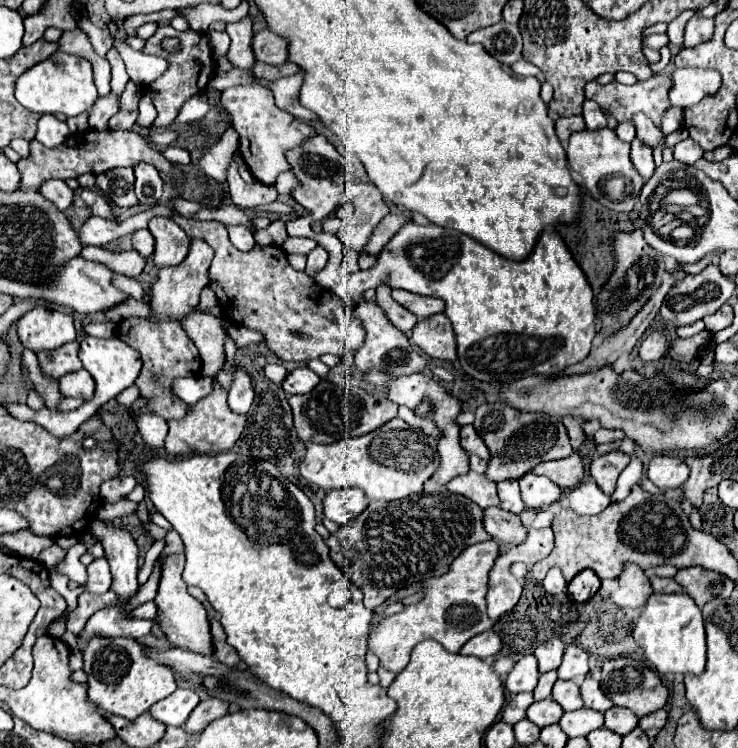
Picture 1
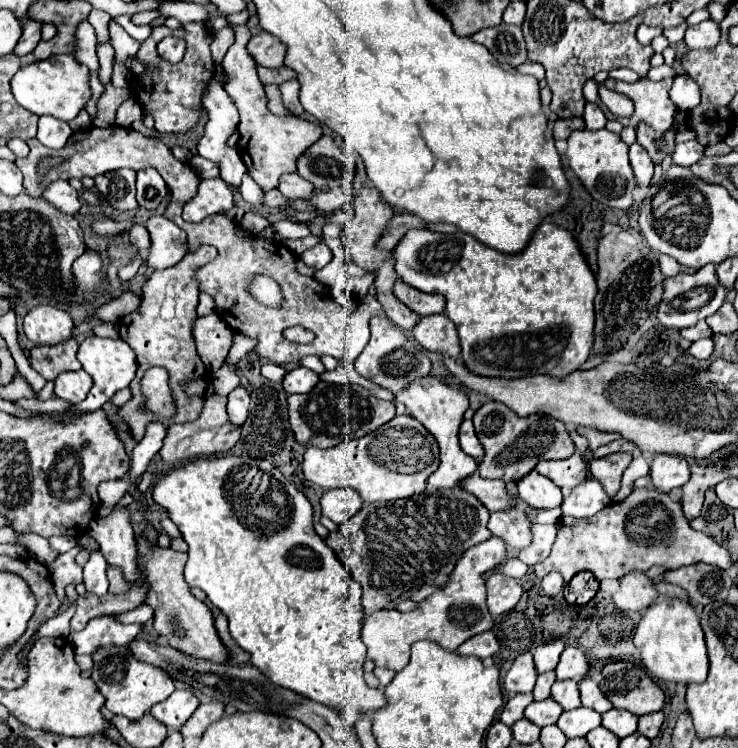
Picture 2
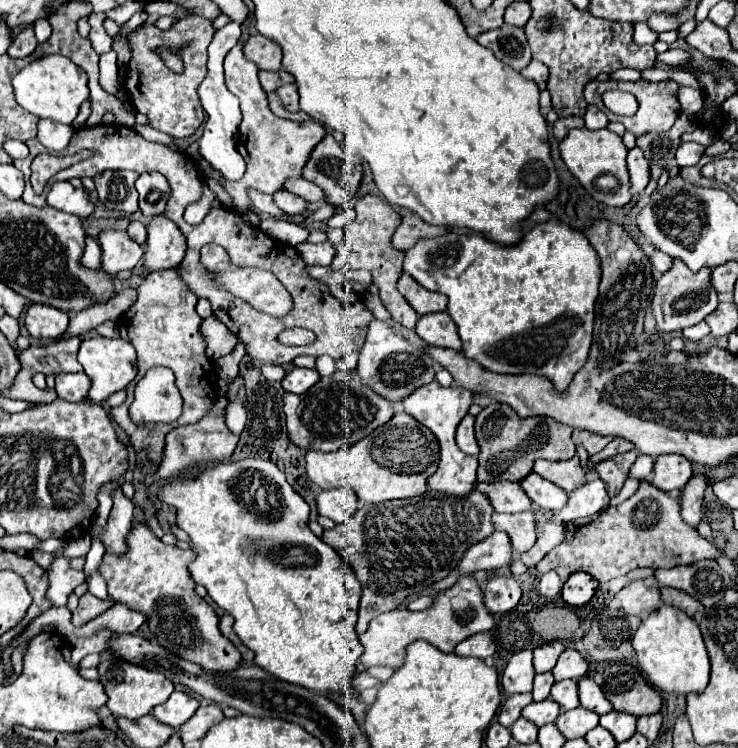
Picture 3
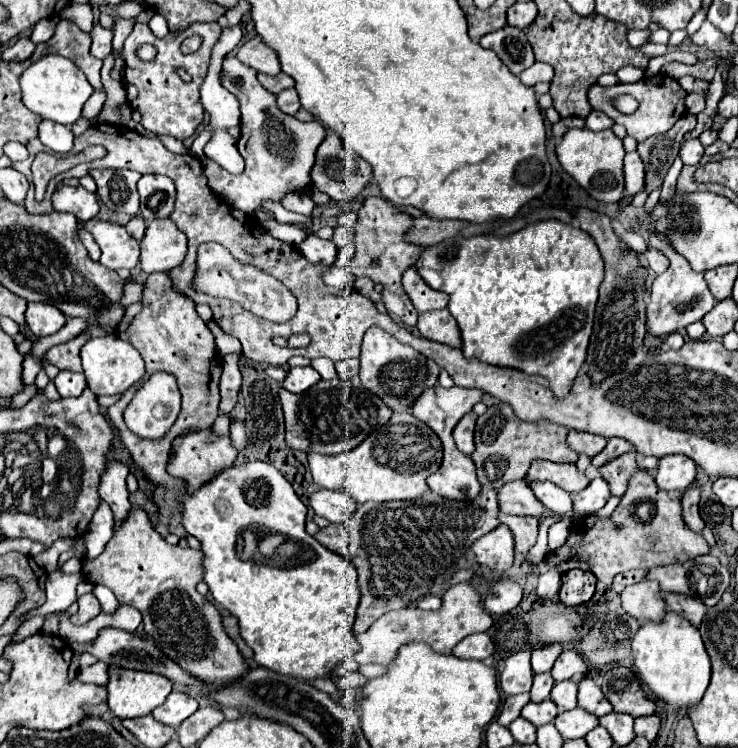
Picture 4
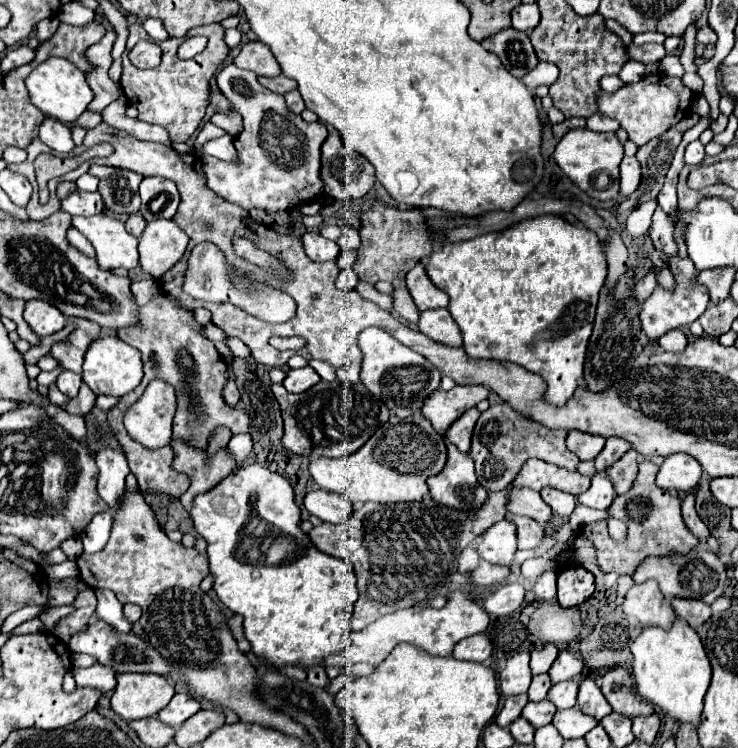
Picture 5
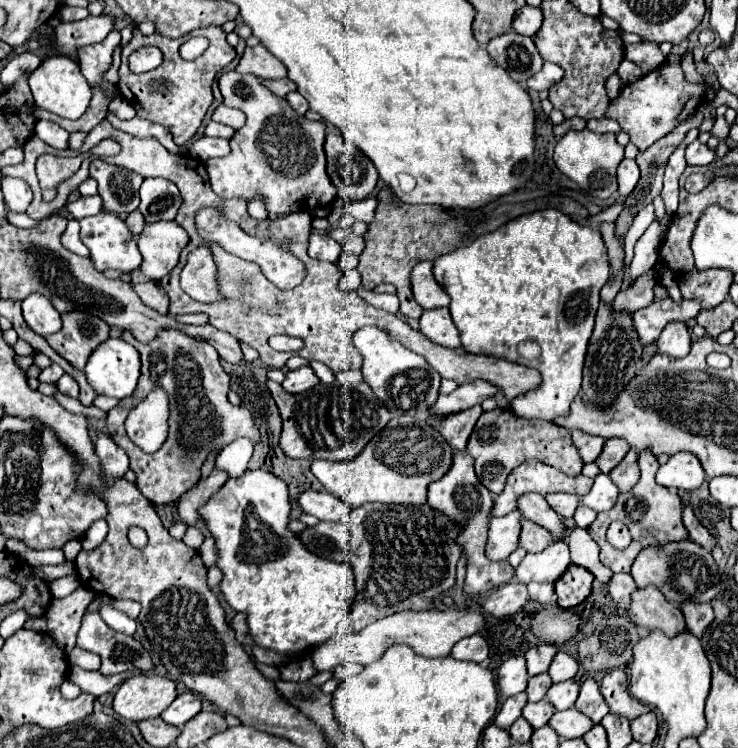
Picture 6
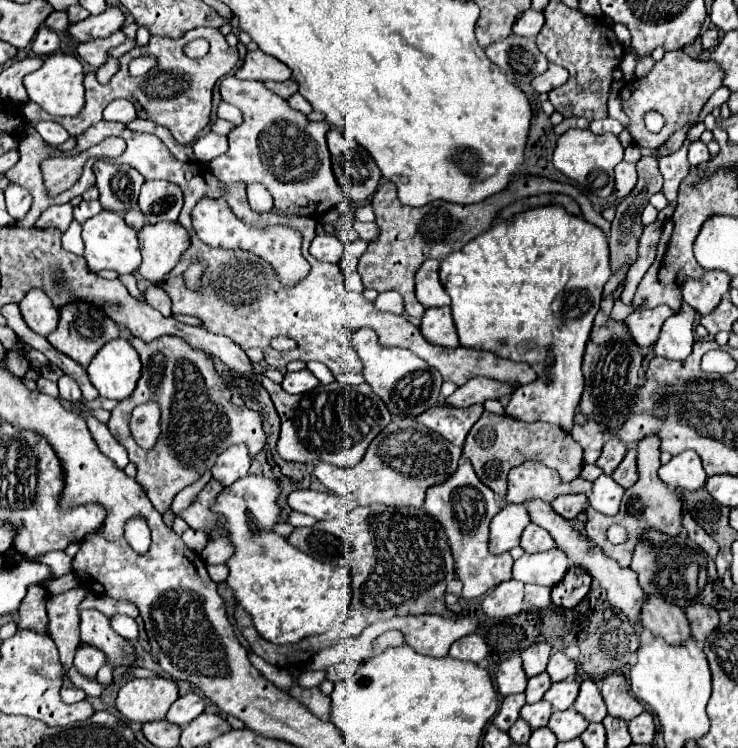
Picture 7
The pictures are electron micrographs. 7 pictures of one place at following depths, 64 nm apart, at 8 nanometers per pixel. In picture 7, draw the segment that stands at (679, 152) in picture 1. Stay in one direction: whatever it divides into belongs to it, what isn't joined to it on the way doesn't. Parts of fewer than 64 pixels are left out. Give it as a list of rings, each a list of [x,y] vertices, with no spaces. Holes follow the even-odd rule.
[[[702,140],[698,142],[692,142],[690,144],[690,150],[688,150],[688,160],[692,166],[698,166],[698,164],[704,164],[710,160],[710,152],[706,148],[706,144]]]

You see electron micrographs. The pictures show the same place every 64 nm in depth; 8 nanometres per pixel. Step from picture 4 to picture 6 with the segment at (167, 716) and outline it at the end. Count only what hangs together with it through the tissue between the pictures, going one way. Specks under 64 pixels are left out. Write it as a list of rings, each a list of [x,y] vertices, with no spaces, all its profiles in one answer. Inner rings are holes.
[[[186,692],[186,694],[180,694],[168,708],[166,712],[162,712],[162,720],[172,724],[172,726],[178,726],[182,728],[190,718],[194,718],[198,712],[202,710],[202,700],[198,694],[194,692]]]

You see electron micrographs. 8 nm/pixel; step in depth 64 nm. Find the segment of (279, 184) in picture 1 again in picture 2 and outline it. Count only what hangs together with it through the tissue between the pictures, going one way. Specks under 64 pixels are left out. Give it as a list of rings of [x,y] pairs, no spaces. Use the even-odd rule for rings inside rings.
[[[284,174],[280,178],[280,192],[288,198],[310,200],[310,196],[314,194],[314,188],[312,188],[312,184],[308,184],[308,180],[300,178],[298,174]]]

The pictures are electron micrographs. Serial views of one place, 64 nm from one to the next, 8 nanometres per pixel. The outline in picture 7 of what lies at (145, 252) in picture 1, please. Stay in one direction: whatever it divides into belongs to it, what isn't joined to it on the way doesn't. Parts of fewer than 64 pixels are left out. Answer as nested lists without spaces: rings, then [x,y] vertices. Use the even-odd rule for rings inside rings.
[[[132,208],[130,212],[126,212],[126,214],[124,214],[124,220],[126,220],[126,224],[128,224],[130,228],[134,228],[136,232],[146,224],[144,214],[142,214],[138,208]]]

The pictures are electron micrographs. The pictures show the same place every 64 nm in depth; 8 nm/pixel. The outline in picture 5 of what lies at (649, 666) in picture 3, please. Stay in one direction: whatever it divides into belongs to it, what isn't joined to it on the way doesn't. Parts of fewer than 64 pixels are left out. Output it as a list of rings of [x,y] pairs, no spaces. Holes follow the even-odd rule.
[[[676,620],[672,630],[662,628],[646,628],[632,642],[632,676],[634,676],[634,692],[662,708],[678,724],[700,724],[702,716],[702,700],[710,686],[710,660],[702,648],[700,636],[684,624],[684,620]]]

